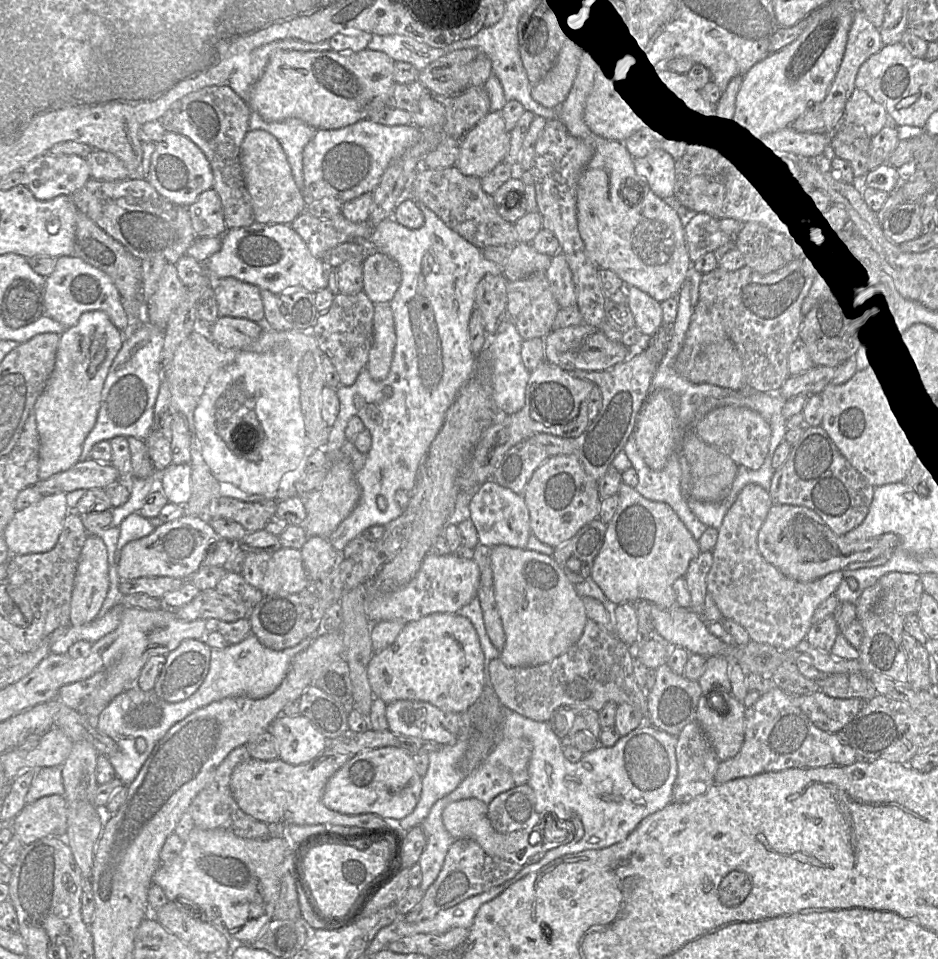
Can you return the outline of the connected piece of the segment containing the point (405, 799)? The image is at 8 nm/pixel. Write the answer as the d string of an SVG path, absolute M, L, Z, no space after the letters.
M381 747L363 750L354 755L327 781L322 796L323 804L330 810L346 815L374 813L387 823L397 824L415 809L422 793L422 777L416 770L412 754L398 747Z

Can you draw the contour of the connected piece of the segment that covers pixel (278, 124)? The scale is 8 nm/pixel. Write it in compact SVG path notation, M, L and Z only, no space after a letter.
M252 111L249 130L265 130L279 141L287 156L297 187L303 190L303 151L317 129L298 118L269 122L264 120L257 112Z

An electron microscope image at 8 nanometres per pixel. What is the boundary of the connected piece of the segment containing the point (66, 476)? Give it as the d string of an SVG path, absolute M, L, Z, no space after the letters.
M90 458L78 461L67 471L39 480L34 486L45 496L69 493L78 489L105 489L117 481L119 481L119 472L110 462L99 462Z

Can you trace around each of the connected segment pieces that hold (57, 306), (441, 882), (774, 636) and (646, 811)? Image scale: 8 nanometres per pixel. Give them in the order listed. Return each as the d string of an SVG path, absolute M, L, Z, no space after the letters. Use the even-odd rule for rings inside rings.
M61 256L56 259L54 271L46 277L44 286L45 314L66 328L74 326L82 313L102 310L121 331L127 329L129 321L123 307L123 298L111 277L76 256Z
M532 832L529 835L529 847L525 848L525 852L519 851L519 854L516 855L517 862L514 862L488 855L472 839L456 839L447 852L443 867L436 880L425 891L422 900L405 916L400 917L403 917L408 923L421 922L432 918L441 910L446 910L468 898L504 884L512 879L528 863L530 858L542 853L542 840L543 843L550 843L545 840L545 836L542 838L540 833Z
M747 484L739 492L718 528L717 541L711 551L712 566L706 579L707 593L711 595L720 610L722 618L742 626L751 641L789 650L806 638L812 625L814 611L826 598L834 595L842 580L843 572L834 571L812 582L803 583L786 577L767 563L758 550L757 538L771 505L769 493L758 484Z
M503 706L503 718L498 727L498 741L502 738L524 738L528 740L532 745L532 754L528 764L529 778L527 783L533 789L536 796L536 811L543 817L545 817L548 813L554 813L561 820L573 820L573 818L576 817L580 820L580 823L584 829L584 835L580 840L574 841L573 839L569 843L548 850L538 862L528 864L528 867L541 863L541 868L542 868L543 866L553 861L554 859L557 859L564 855L579 853L581 851L589 850L589 849L603 849L610 847L616 843L619 843L625 840L645 817L657 812L658 810L661 810L662 808L664 808L666 805L668 805L673 801L673 786L678 773L677 759L676 759L677 737L656 728L647 722L643 723L640 727L631 731L627 735L621 736L613 746L604 747L600 745L596 749L583 754L582 758L576 763L572 763L565 758L563 754L563 745L561 743L561 739L554 733L553 729L551 728L548 722L533 720L519 713L516 713L515 711L504 706ZM592 836L597 837L598 842L592 842L591 841Z

